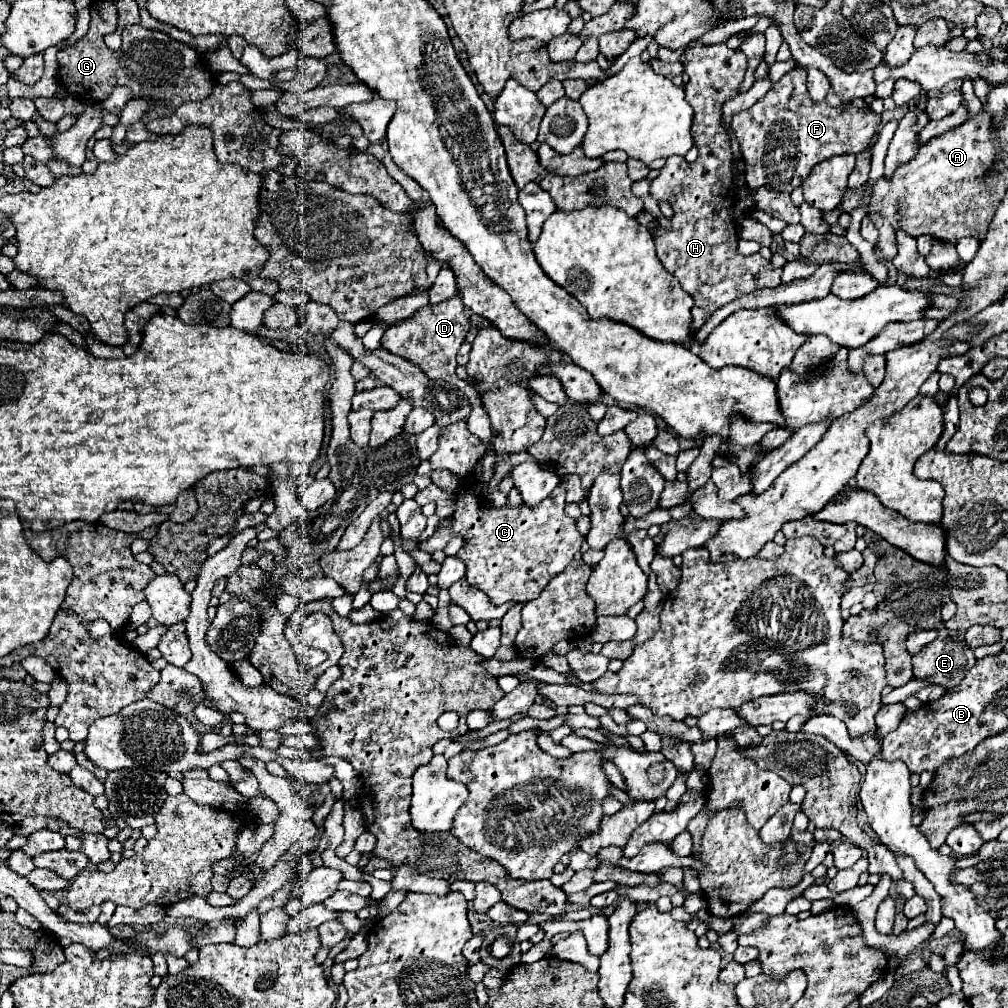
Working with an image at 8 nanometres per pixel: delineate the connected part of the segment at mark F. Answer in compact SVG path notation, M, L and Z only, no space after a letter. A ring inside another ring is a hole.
M806 68L790 71L777 83L750 109L736 113L730 123L740 143L740 151L746 163L746 183L750 189L766 187L770 191L792 193L796 187L800 187L808 179L808 173L812 173L814 165L818 165L826 157L862 153L868 147L870 137L880 131L882 117L876 113L870 113L868 109L816 105L809 97Z

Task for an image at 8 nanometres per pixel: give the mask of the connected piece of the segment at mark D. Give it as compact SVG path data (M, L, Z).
M456 295L448 301L442 301L440 305L426 305L422 309L418 309L412 317L392 325L392 329L388 329L388 333L384 333L384 341L382 347L388 349L392 355L398 357L406 357L406 361L410 361L412 365L420 367L420 371L432 379L432 381L447 381L460 389L468 397L472 403L472 415L466 419L468 429L484 439L484 443L488 445L488 453L494 453L492 449L492 433L490 433L490 421L488 421L488 413L482 407L482 401L476 391L467 381L457 378L456 376L456 353L460 349L460 345L466 341L466 335L470 331L470 319L464 313L464 305L462 305L462 297Z

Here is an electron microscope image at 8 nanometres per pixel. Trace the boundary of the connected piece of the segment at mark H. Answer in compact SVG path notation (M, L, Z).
M696 39L696 41L688 43L684 55L680 57L680 63L684 65L684 71L690 77L690 81L686 83L684 89L686 89L686 101L694 109L692 137L696 141L700 155L694 163L688 163L684 157L670 157L664 165L664 169L660 171L660 175L652 181L650 193L654 199L670 201L670 205L674 209L672 229L666 231L666 229L658 227L658 231L654 231L656 251L658 251L658 259L662 261L664 269L668 269L680 281L682 289L688 295L692 295L692 299L694 299L694 309L692 309L694 323L692 325L694 325L694 329L700 329L706 323L706 319L722 305L726 305L746 293L752 293L756 289L778 287L782 269L772 267L772 263L768 259L764 259L760 253L750 255L750 257L740 255L738 253L738 233L736 233L736 225L732 221L732 207L734 207L732 151L730 151L730 137L728 137L726 129L720 125L720 115L722 115L724 101L738 95L736 93L738 85L742 83L744 73L746 73L746 55L740 49L728 49L726 43L704 45Z

